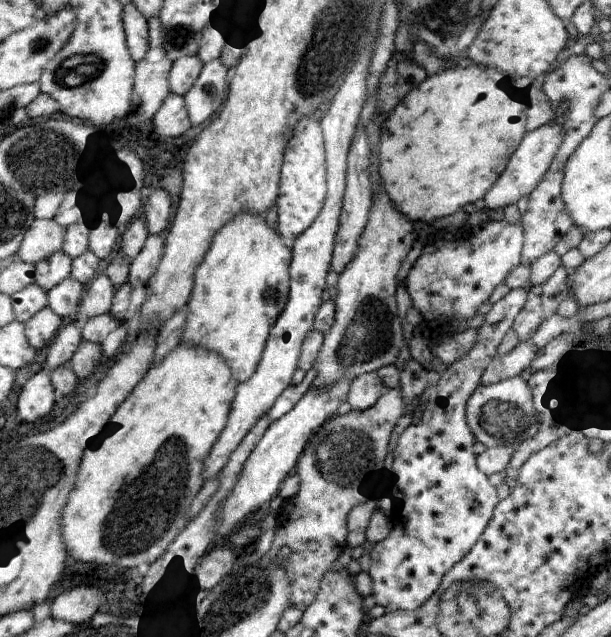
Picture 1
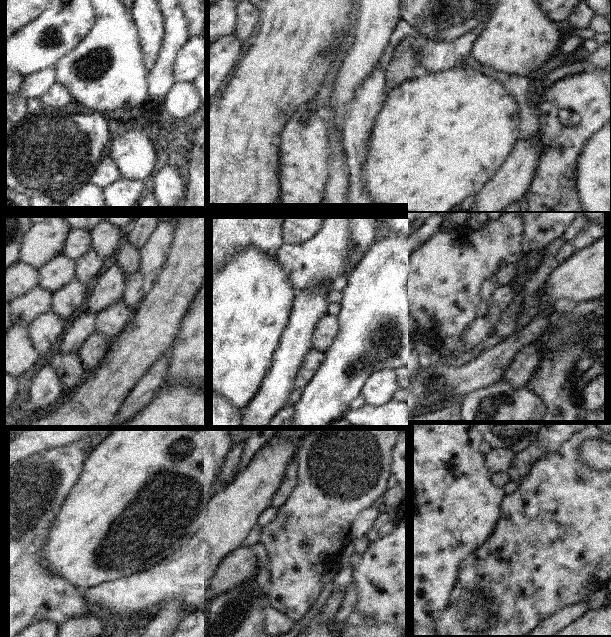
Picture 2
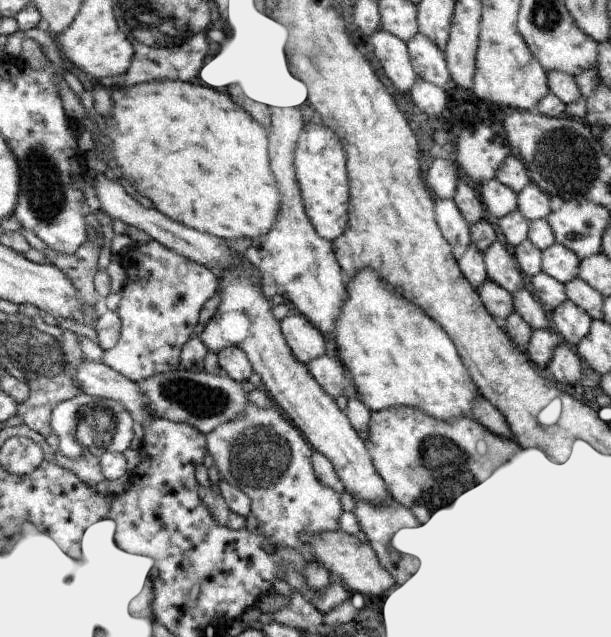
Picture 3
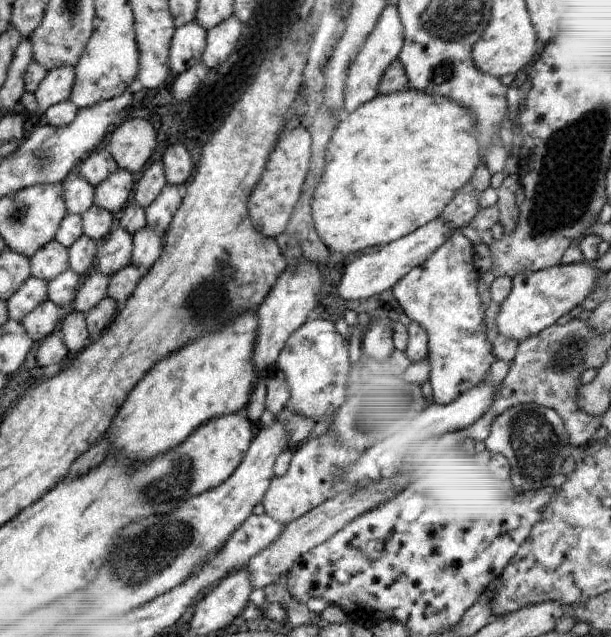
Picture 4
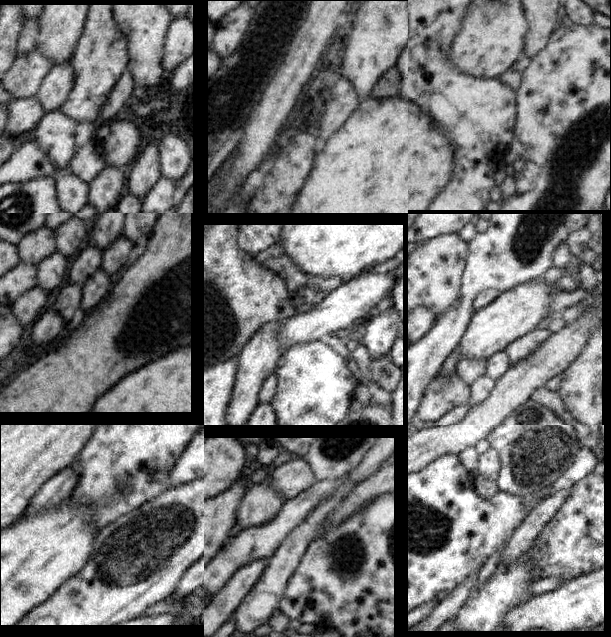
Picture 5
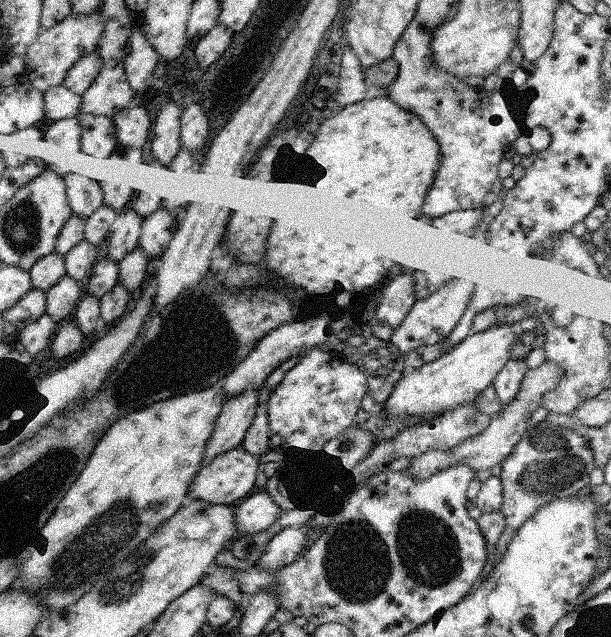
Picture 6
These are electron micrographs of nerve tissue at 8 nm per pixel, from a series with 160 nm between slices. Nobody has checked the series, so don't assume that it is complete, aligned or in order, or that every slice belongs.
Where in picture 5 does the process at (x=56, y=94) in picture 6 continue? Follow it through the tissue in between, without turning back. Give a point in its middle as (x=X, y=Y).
(x=26, y=114)

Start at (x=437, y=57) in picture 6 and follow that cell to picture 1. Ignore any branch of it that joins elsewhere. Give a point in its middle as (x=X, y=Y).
(x=523, y=37)

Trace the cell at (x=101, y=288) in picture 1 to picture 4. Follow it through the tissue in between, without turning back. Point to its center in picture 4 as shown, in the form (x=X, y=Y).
(x=118, y=249)

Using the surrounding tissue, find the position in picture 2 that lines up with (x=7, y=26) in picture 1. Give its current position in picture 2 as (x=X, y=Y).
(x=14, y=19)

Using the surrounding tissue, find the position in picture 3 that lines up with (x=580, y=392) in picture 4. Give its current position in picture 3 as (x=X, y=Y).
(x=30, y=392)

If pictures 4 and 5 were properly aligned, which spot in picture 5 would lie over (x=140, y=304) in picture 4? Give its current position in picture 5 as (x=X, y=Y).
(x=127, y=291)

